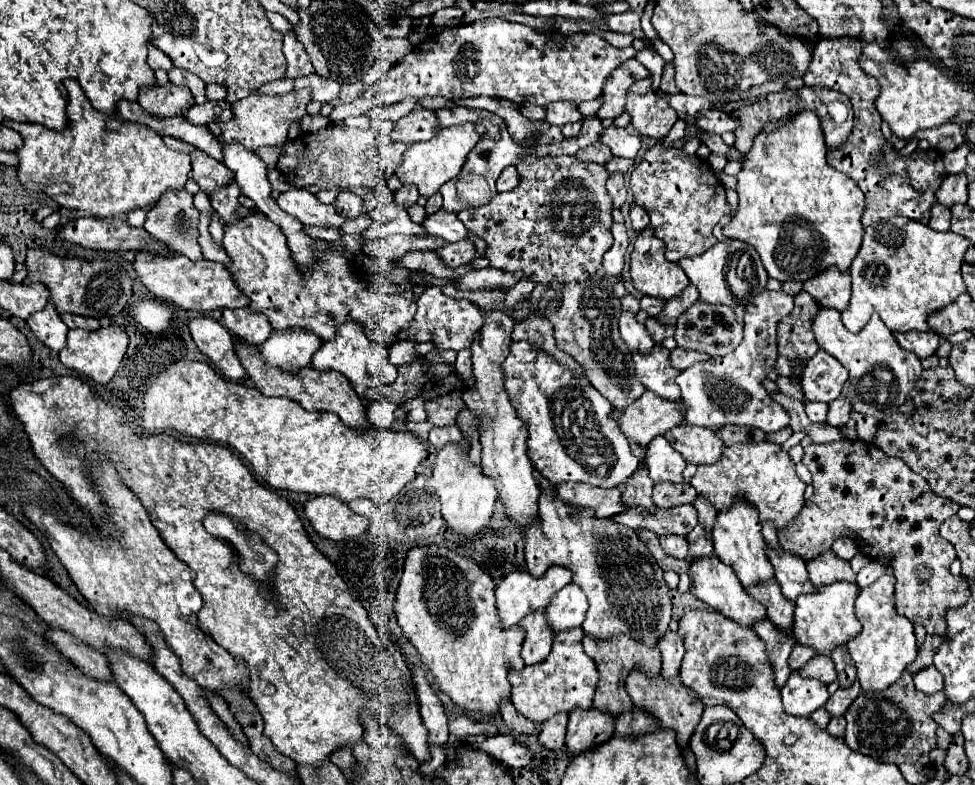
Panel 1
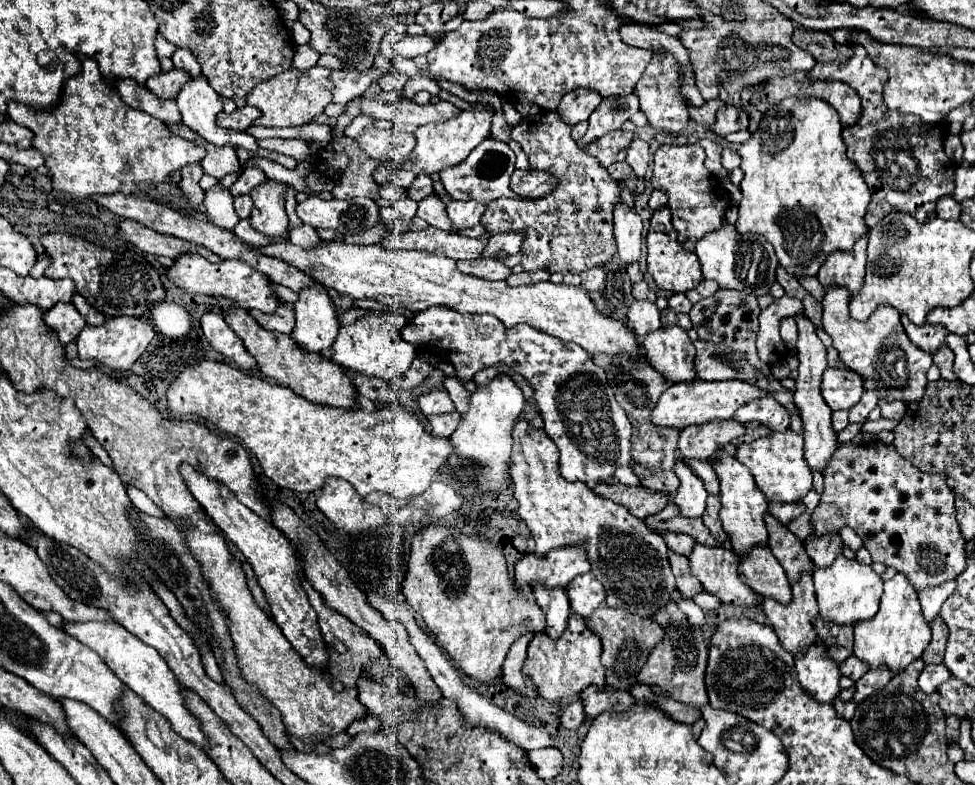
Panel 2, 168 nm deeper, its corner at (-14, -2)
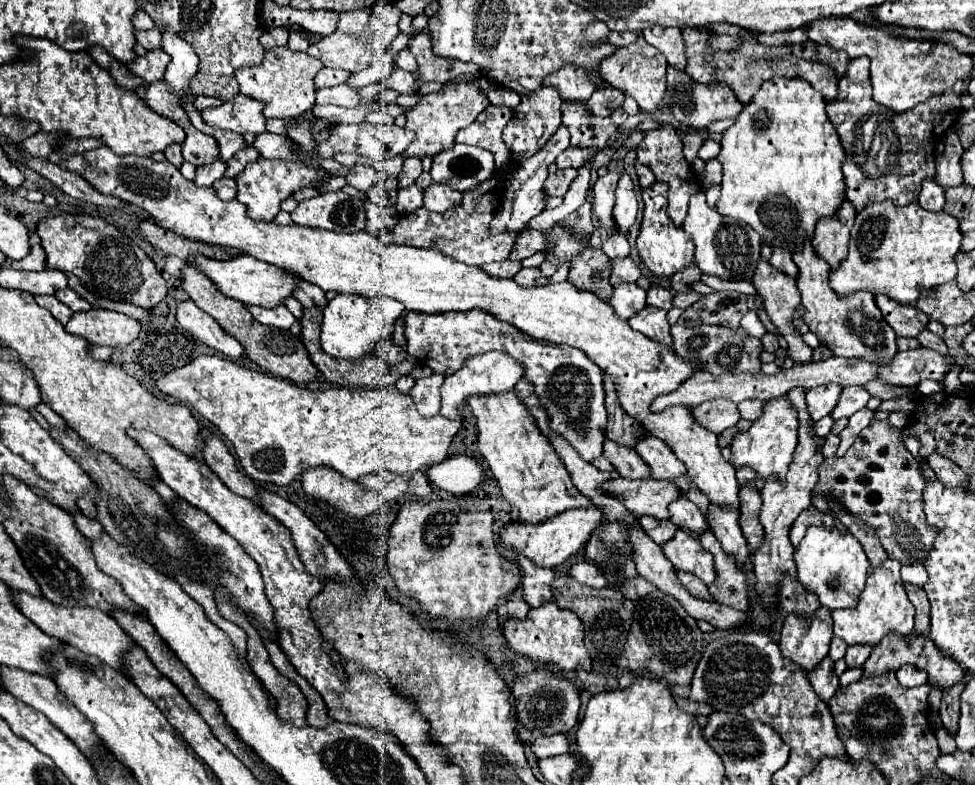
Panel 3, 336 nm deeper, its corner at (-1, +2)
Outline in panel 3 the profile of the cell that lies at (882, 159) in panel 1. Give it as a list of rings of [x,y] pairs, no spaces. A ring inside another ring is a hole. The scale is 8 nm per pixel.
[[[853,58],[839,80],[837,100],[827,106],[827,116],[847,154],[843,174],[847,200],[855,210],[861,212],[867,204],[881,200],[893,200],[897,206],[917,202],[923,180],[935,178],[937,136],[951,128],[959,110],[959,98],[931,98],[909,112],[885,110],[869,98],[869,58]]]

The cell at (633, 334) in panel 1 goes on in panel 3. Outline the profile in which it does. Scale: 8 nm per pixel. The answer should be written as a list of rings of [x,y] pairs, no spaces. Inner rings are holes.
[[[637,284],[615,286],[615,292],[609,300],[615,314],[623,320],[629,320],[633,314],[639,314],[645,308],[645,290]]]

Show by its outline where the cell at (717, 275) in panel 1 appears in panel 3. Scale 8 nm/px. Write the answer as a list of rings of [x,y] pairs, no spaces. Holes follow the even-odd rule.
[[[705,192],[697,194],[693,202],[689,202],[689,214],[683,222],[683,230],[691,236],[695,244],[693,262],[699,266],[703,274],[717,276],[721,280],[751,280],[759,262],[761,236],[745,222],[727,224],[715,208],[709,208],[705,202]]]

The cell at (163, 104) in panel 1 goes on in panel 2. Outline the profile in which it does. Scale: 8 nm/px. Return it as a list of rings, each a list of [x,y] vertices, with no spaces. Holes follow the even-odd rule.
[[[172,68],[170,72],[160,72],[146,80],[146,88],[158,98],[176,98],[182,84],[188,82],[188,72]]]

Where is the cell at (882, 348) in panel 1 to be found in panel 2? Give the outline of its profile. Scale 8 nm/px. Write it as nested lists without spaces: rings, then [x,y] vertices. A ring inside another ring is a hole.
[[[842,286],[826,288],[822,298],[822,328],[834,340],[834,348],[838,350],[840,360],[864,378],[874,378],[878,384],[876,394],[888,402],[904,400],[906,404],[910,404],[922,398],[928,384],[926,372],[932,366],[932,354],[920,350],[910,342],[900,324],[900,312],[894,310],[894,306],[882,304],[866,322],[858,322],[850,318],[848,300],[850,292],[846,292]]]

